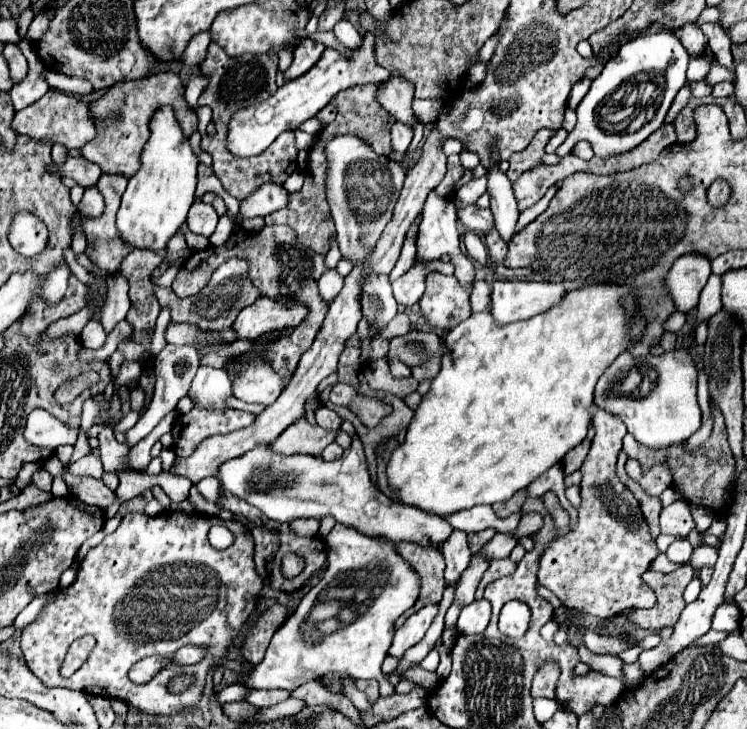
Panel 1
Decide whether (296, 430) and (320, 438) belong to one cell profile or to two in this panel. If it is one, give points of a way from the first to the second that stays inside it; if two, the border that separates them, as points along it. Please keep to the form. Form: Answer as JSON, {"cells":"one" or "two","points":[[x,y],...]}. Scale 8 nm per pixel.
{"cells":"one","points":[[308,429]]}

